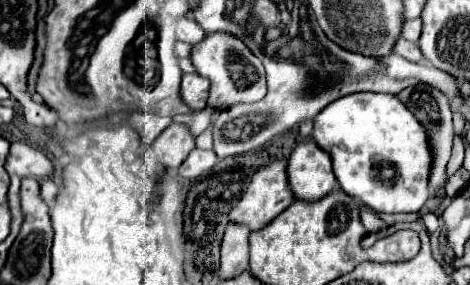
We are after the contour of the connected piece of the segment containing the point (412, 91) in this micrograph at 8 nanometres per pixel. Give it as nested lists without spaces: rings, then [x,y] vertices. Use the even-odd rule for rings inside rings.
[[[409,86],[405,90],[401,90],[397,94],[397,98],[415,114],[415,118],[425,126],[429,138],[431,138],[431,148],[435,152],[435,160],[433,160],[433,170],[431,170],[431,190],[435,190],[437,186],[443,184],[445,180],[445,166],[449,162],[451,156],[451,146],[453,146],[453,122],[451,122],[451,106],[447,102],[447,96],[441,90],[435,90],[431,86]]]

